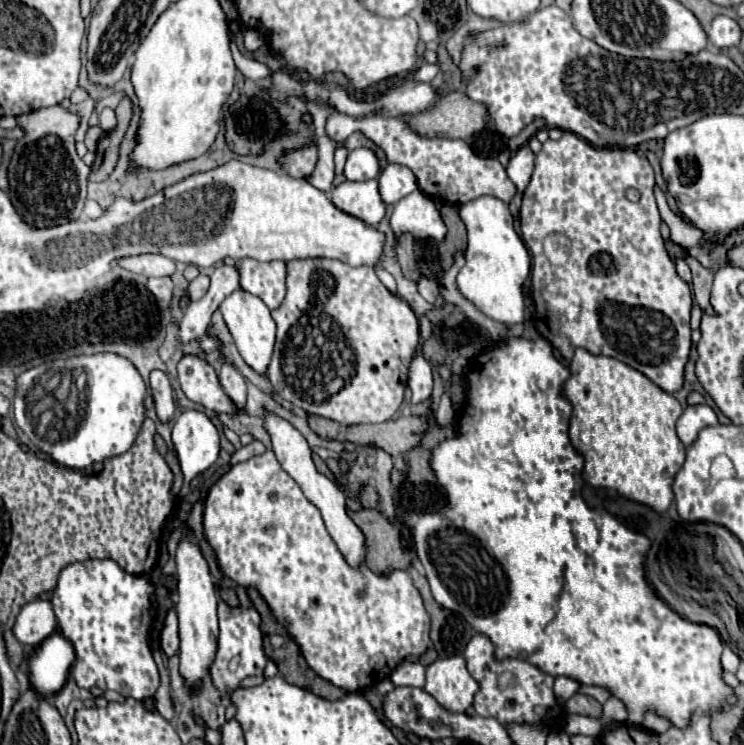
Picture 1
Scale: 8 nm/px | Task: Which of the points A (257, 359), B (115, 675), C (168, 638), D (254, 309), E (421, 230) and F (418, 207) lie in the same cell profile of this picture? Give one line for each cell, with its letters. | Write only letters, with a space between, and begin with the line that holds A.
A D
B
C
E F

